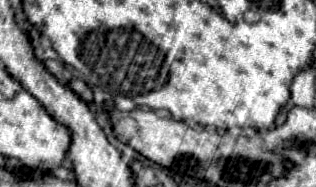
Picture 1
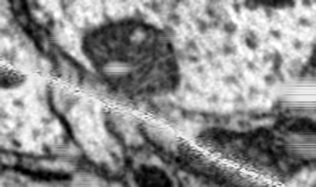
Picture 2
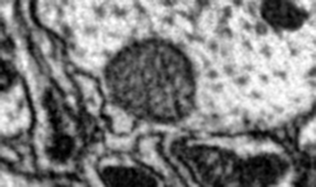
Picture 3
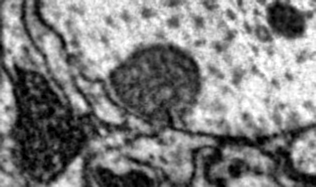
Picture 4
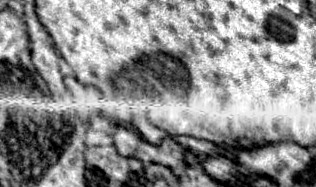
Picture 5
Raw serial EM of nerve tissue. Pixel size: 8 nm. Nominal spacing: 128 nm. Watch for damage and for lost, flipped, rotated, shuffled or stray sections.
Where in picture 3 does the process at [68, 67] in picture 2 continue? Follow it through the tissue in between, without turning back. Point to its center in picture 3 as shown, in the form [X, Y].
[92, 99]

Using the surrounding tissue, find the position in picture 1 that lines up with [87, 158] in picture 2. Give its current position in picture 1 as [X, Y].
[76, 164]

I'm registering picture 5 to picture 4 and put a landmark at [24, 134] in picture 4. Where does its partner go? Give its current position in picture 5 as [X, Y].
[19, 129]

